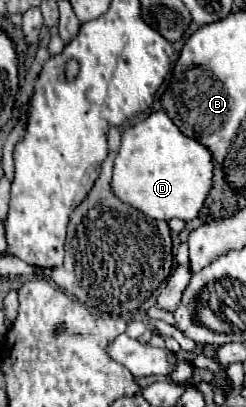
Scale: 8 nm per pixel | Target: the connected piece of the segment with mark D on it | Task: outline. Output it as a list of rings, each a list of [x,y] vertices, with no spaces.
[[[164,110],[152,112],[144,122],[122,132],[122,144],[112,170],[112,194],[154,220],[180,218],[190,222],[198,216],[212,186],[214,160],[202,144],[178,132]]]

